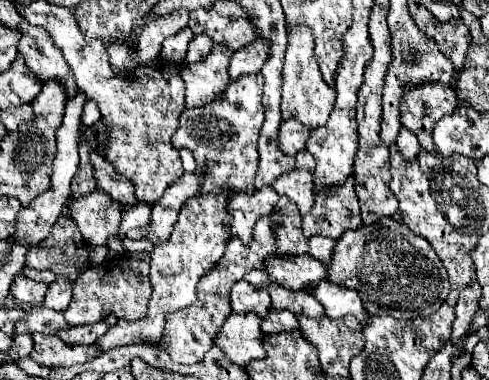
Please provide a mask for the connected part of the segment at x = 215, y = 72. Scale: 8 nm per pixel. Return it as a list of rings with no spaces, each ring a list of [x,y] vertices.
[[[215,43],[213,51],[199,63],[183,63],[181,75],[187,85],[187,107],[203,107],[217,99],[229,85],[229,47]]]

